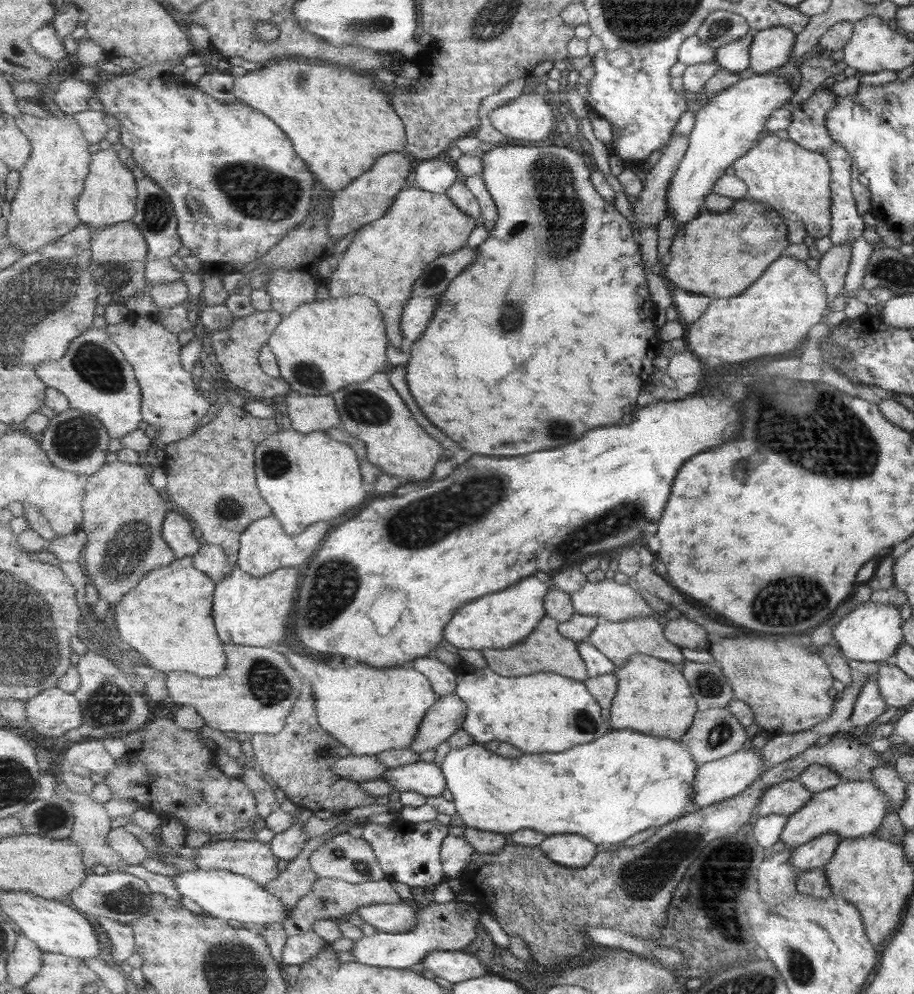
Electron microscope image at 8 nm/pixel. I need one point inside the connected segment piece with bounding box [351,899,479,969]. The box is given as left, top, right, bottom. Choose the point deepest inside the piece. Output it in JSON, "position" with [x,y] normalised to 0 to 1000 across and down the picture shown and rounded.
{"position":[495,932]}

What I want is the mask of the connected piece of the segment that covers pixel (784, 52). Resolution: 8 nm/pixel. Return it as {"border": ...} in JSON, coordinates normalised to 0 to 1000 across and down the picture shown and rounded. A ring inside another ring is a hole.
{"border":[[[858,26],[824,31],[818,48],[818,72],[830,74],[854,67],[864,58],[869,40],[870,34]]]}

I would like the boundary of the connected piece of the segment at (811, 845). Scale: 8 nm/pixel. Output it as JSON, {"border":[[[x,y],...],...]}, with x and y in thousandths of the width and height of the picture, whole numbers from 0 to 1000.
{"border":[[[906,837],[888,843],[876,851],[869,852],[860,867],[867,869],[871,881],[888,873],[899,873],[911,859],[918,841]]]}

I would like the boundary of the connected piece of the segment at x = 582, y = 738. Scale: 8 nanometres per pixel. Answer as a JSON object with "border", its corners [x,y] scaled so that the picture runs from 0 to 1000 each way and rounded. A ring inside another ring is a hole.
{"border":[[[504,667],[497,671],[497,675],[501,681],[501,690],[498,697],[510,706],[512,712],[512,717],[507,732],[513,736],[515,740],[518,740],[518,742],[521,744],[521,747],[530,748],[537,746],[537,744],[544,744],[549,747],[557,746],[557,748],[561,748],[561,751],[568,753],[568,755],[572,755],[573,759],[577,757],[579,757],[579,759],[581,759],[581,757],[618,757],[620,753],[627,754],[629,748],[636,749],[642,748],[642,746],[649,746],[649,744],[653,744],[653,742],[659,741],[668,734],[666,726],[660,725],[660,720],[658,720],[659,710],[655,708],[654,703],[650,701],[650,698],[647,698],[647,695],[642,693],[640,687],[636,687],[627,682],[620,682],[614,678],[603,677],[600,675],[581,678],[578,680],[555,682],[555,680],[548,680],[548,678],[544,678],[544,676],[540,676],[538,672],[535,672],[534,670],[522,672],[510,667]]]}

